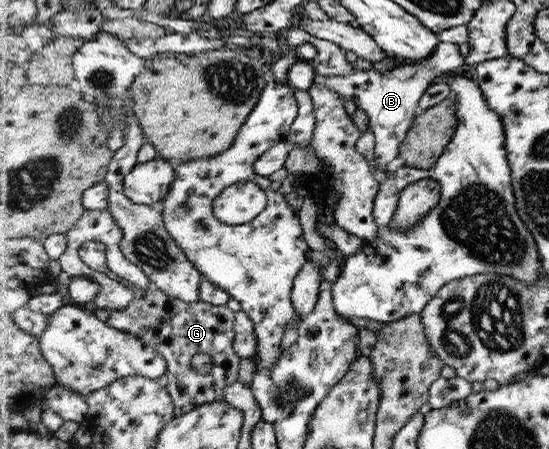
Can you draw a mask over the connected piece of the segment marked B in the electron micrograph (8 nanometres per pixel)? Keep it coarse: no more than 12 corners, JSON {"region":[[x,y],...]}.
{"region":[[439,41],[420,63],[316,74],[367,113],[373,172],[398,156],[431,80],[465,62]]}

